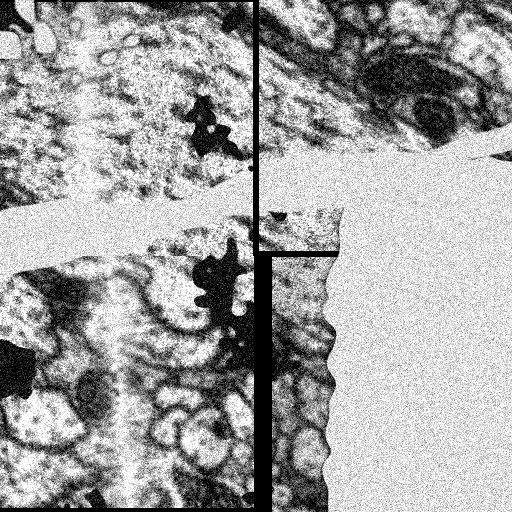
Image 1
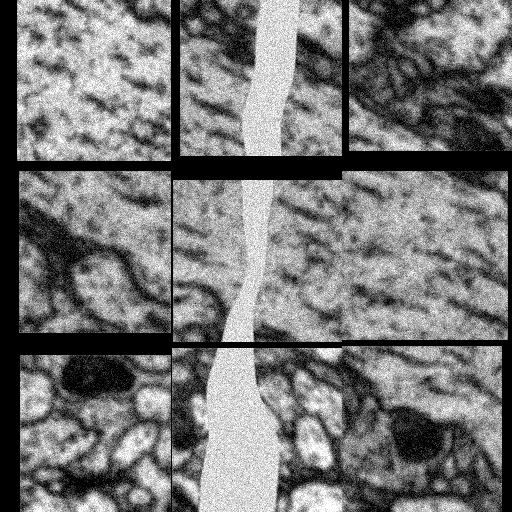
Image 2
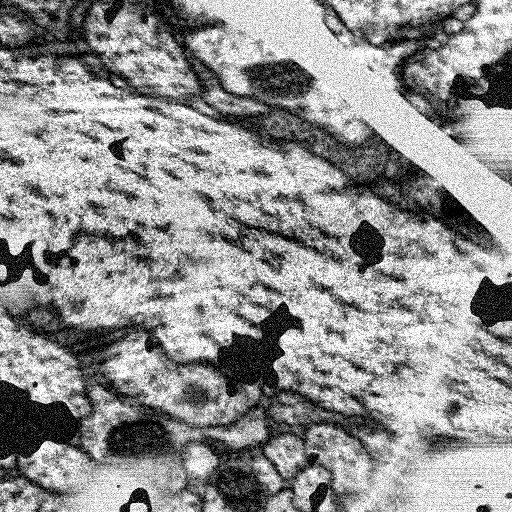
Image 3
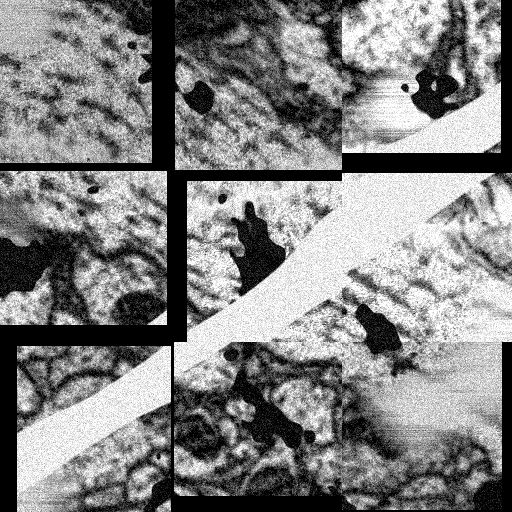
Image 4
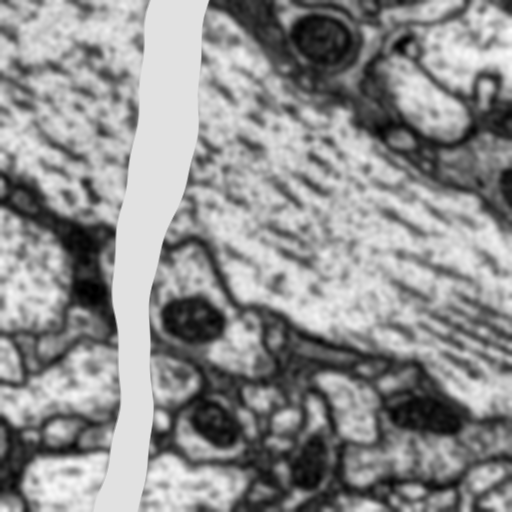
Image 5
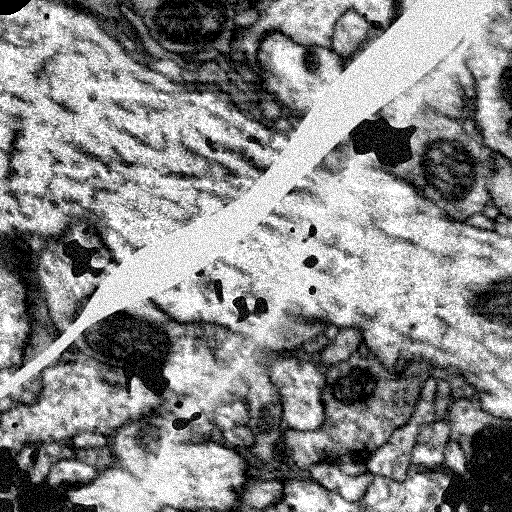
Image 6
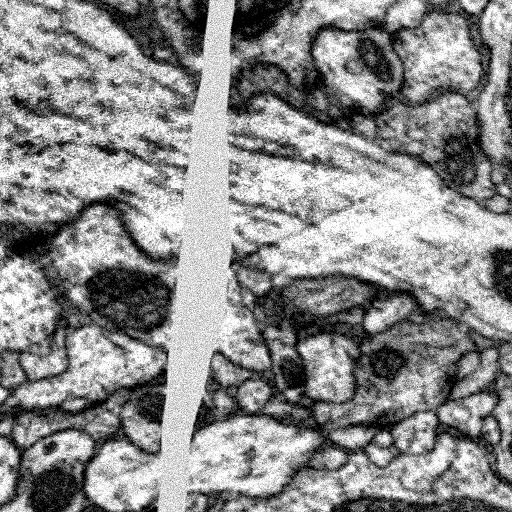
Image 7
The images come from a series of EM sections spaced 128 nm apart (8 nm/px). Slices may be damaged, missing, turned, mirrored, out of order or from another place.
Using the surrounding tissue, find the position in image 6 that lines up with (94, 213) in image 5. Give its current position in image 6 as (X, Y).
(15, 221)

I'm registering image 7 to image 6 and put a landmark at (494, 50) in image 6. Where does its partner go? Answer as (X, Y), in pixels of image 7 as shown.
(506, 19)

